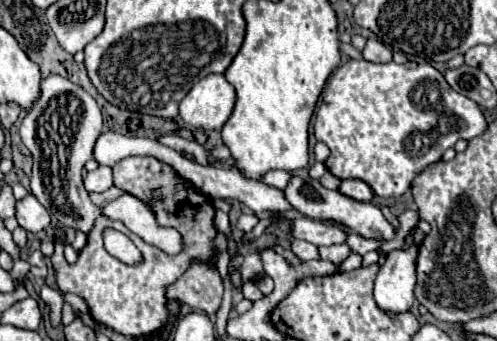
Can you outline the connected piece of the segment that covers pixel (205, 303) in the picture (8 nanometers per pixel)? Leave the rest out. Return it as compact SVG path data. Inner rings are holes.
M192 260L186 274L168 286L168 300L178 300L194 310L216 314L222 302L222 278L214 264Z

